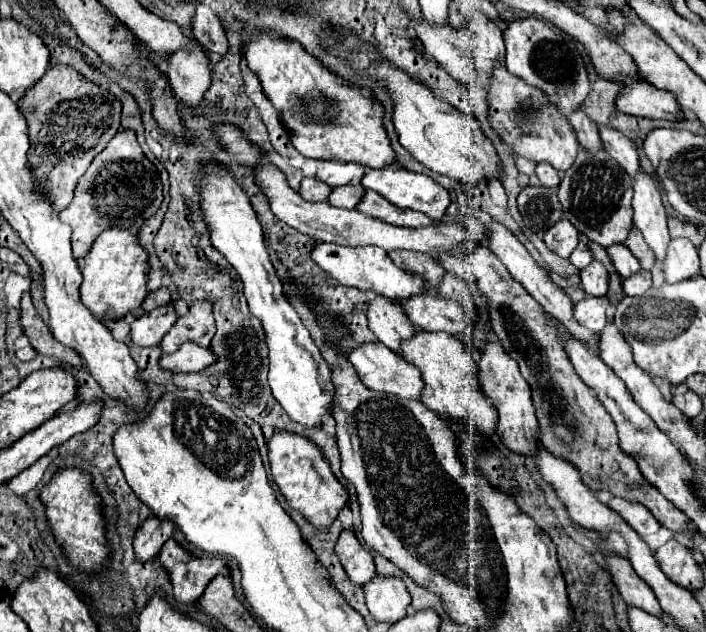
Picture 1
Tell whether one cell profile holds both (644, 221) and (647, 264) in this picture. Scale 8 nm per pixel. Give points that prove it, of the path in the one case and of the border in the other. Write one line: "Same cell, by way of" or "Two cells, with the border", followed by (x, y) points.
Two cells, with the border (633, 227), (638, 228), (638, 230), (642, 232), (644, 240), (646, 240), (648, 246), (653, 250), (653, 255), (656, 255), (655, 265)

